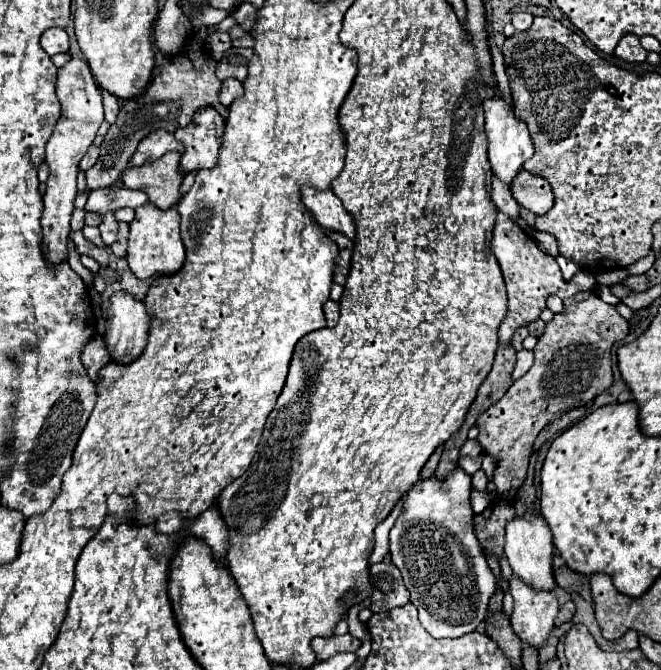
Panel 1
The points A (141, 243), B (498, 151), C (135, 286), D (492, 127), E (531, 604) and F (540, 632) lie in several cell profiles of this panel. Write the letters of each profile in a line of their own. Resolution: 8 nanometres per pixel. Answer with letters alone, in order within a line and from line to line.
A
B D
C
E F

